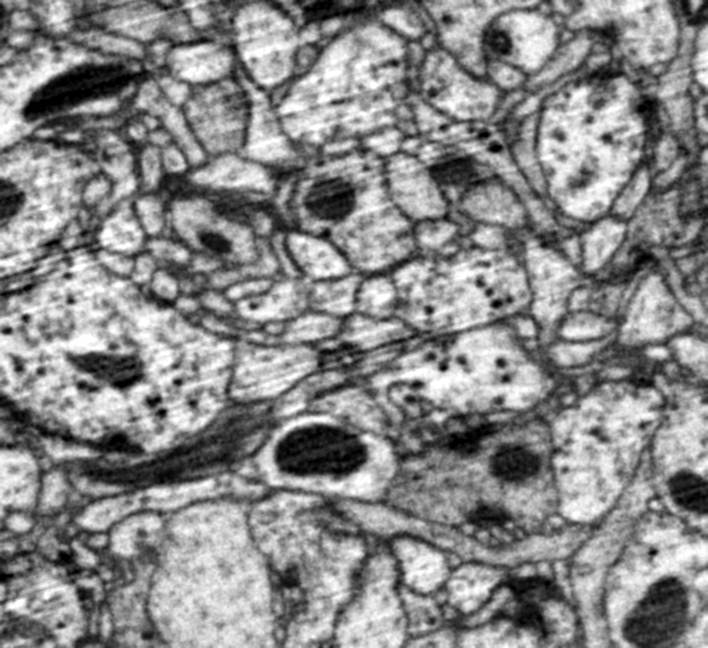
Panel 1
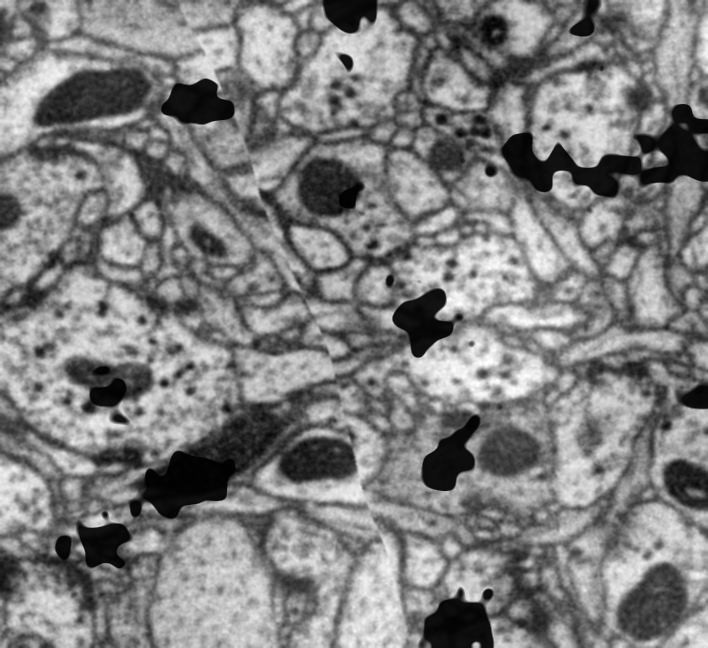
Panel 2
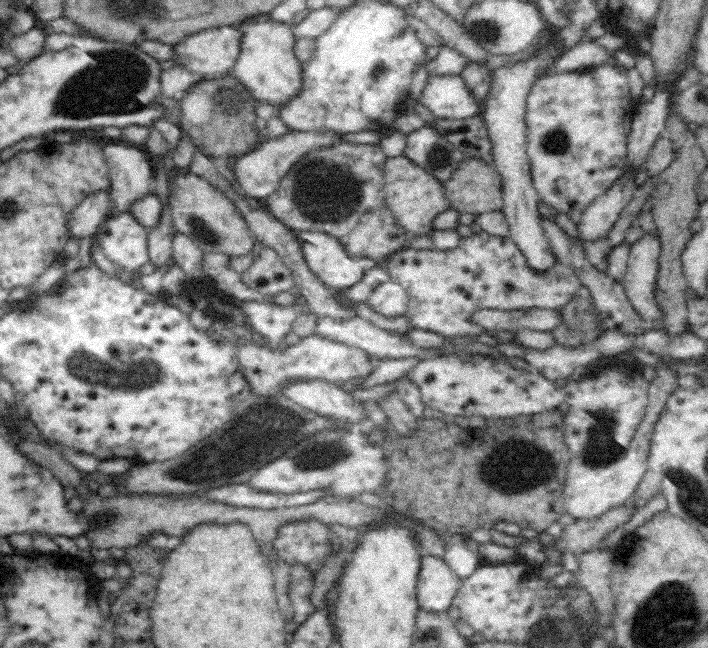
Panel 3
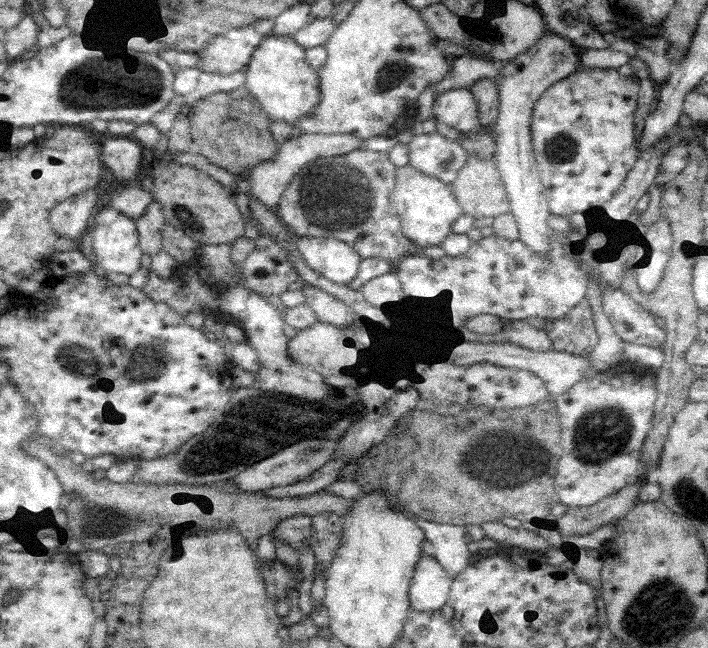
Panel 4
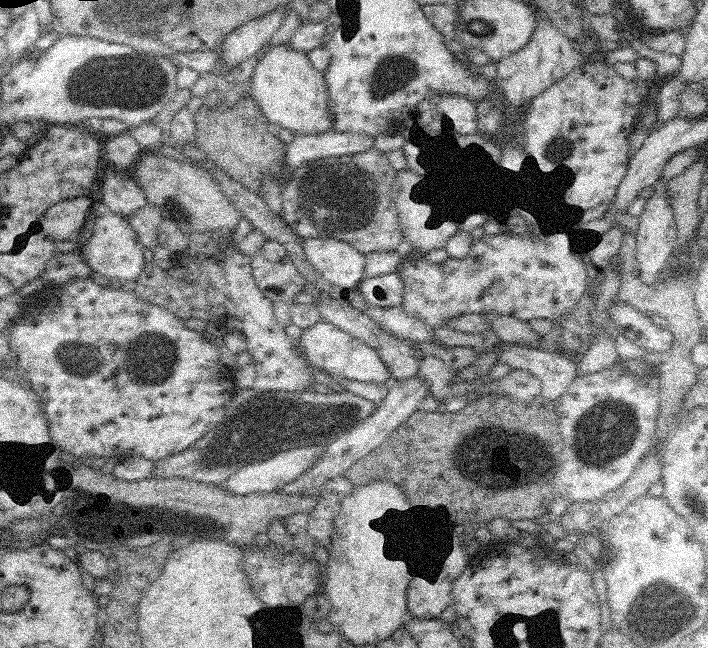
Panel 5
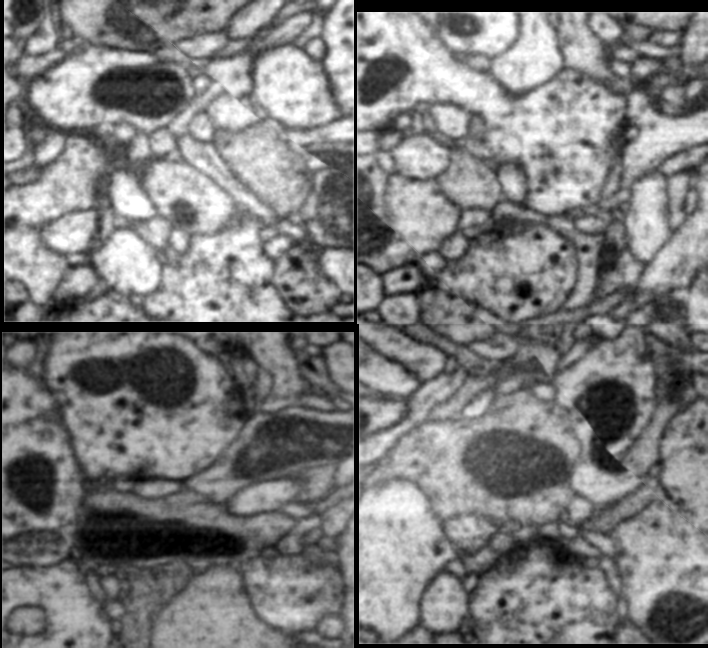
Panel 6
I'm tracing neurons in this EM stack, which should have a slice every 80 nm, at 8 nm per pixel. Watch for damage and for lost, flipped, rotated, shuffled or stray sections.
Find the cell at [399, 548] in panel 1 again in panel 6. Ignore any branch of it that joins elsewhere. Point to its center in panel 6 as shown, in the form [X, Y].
[445, 602]

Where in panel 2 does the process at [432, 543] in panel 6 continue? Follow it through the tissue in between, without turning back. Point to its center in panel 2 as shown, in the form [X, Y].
[374, 628]

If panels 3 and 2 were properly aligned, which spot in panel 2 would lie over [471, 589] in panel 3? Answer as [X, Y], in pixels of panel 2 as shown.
[460, 573]

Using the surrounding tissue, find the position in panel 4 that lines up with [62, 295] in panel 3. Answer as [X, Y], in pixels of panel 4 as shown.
[54, 289]

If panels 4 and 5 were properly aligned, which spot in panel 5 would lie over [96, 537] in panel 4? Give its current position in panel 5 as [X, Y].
[96, 537]

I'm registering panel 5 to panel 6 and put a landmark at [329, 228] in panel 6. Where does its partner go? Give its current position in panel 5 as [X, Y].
[314, 219]

